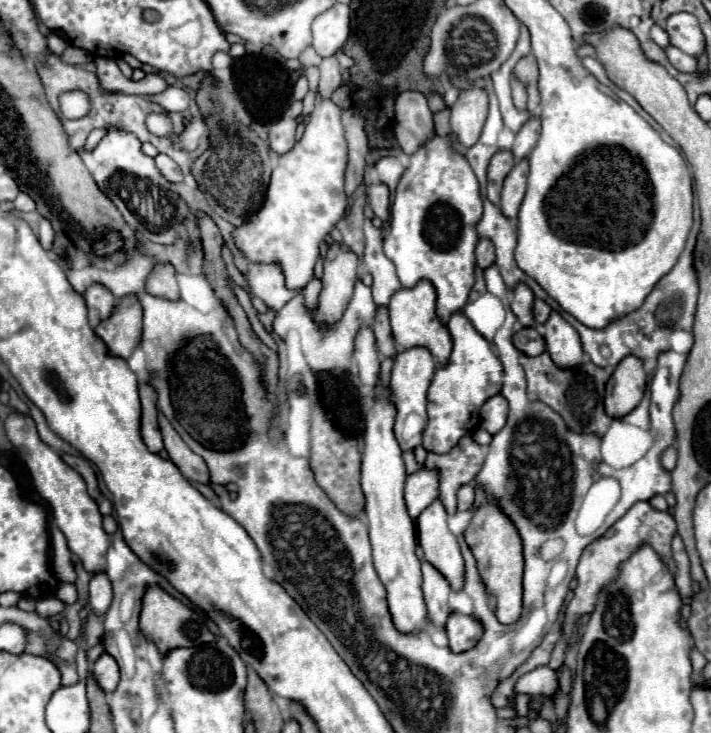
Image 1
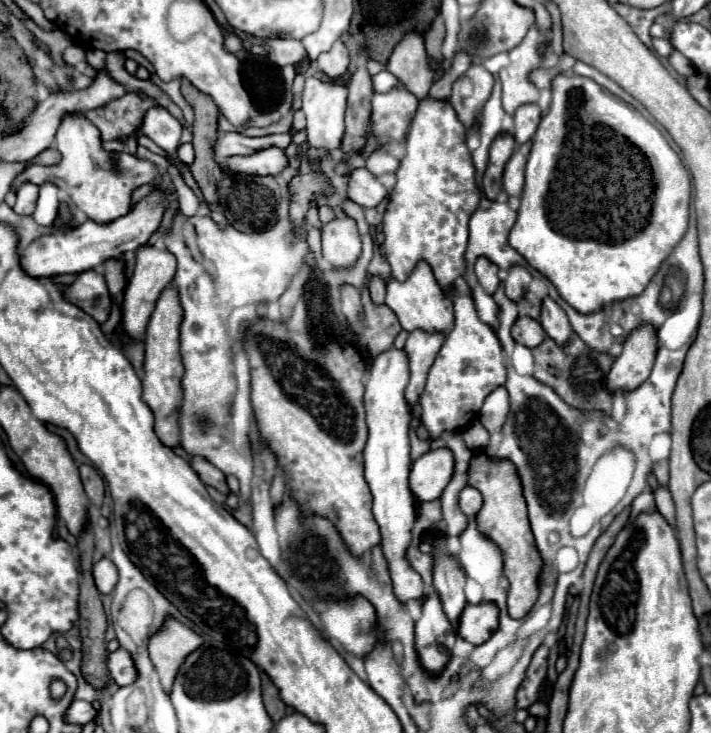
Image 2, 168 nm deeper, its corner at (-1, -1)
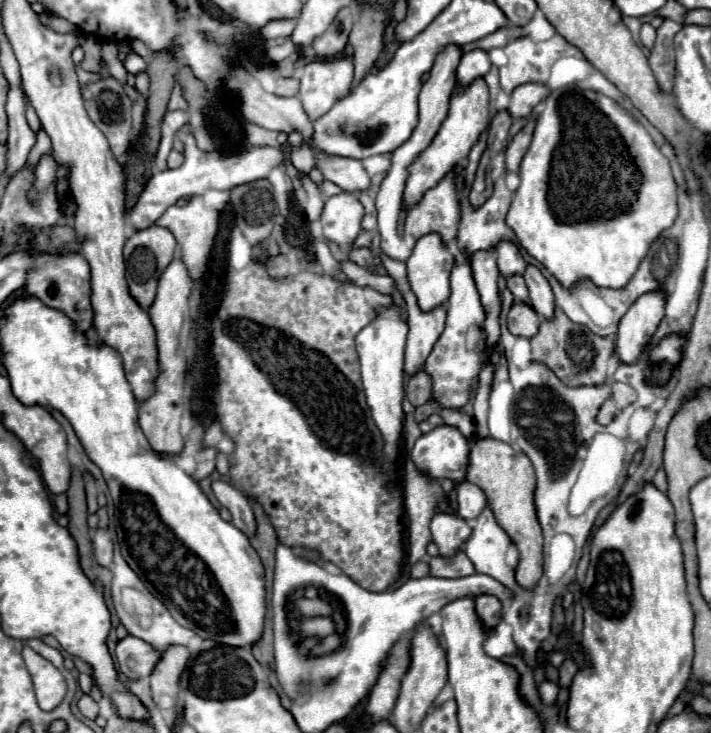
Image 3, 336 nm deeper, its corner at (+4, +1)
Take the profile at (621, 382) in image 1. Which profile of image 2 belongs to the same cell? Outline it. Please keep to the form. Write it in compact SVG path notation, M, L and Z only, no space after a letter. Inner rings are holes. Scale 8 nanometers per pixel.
M643 325L625 339L623 353L615 359L609 375L607 389L629 391L637 389L649 379L653 361L657 355L657 335L651 325Z

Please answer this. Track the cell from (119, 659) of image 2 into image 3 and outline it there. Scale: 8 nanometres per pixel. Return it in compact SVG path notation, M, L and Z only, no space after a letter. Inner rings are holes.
M128 635L122 639L116 647L116 661L118 669L128 677L128 679L140 679L152 673L154 665L160 659L160 651L156 651L150 643Z

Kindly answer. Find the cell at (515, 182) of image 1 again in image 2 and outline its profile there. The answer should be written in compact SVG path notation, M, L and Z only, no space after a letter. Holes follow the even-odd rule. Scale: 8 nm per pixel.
M531 143L519 145L517 151L513 153L513 157L505 165L503 191L509 197L521 197L521 193L523 193L523 185L525 185L525 165L527 165L529 149L531 149Z

